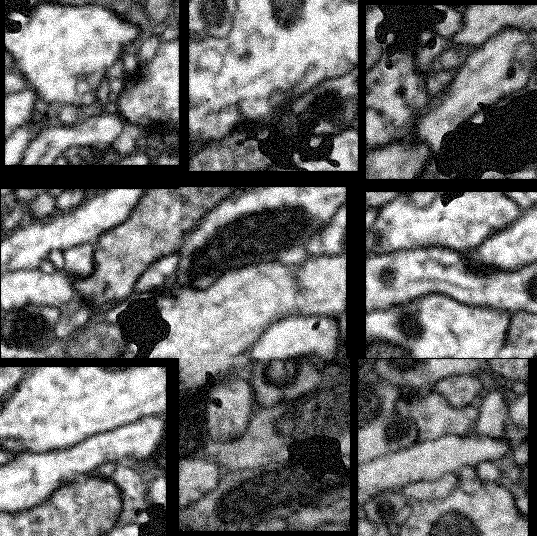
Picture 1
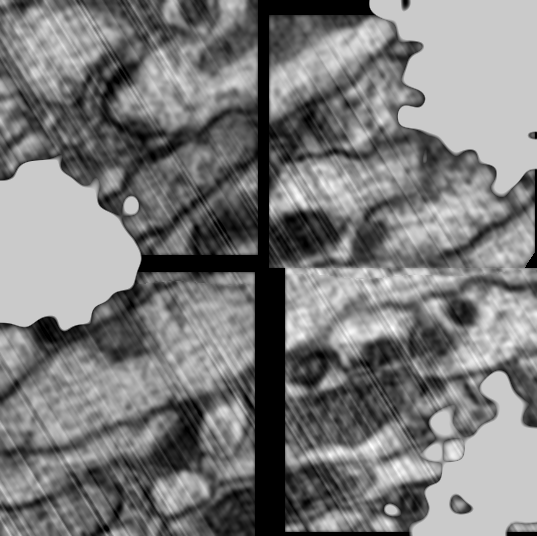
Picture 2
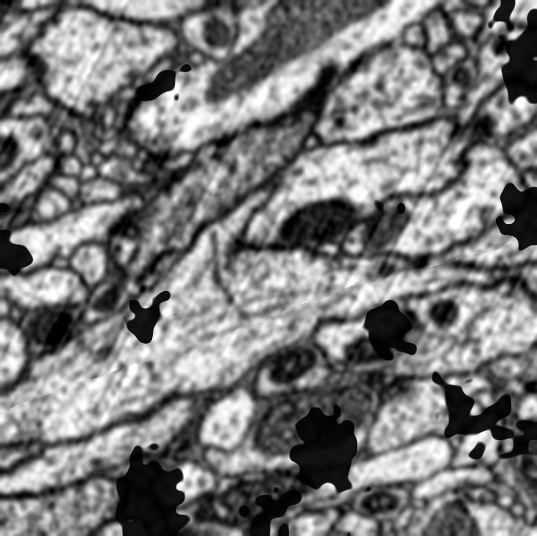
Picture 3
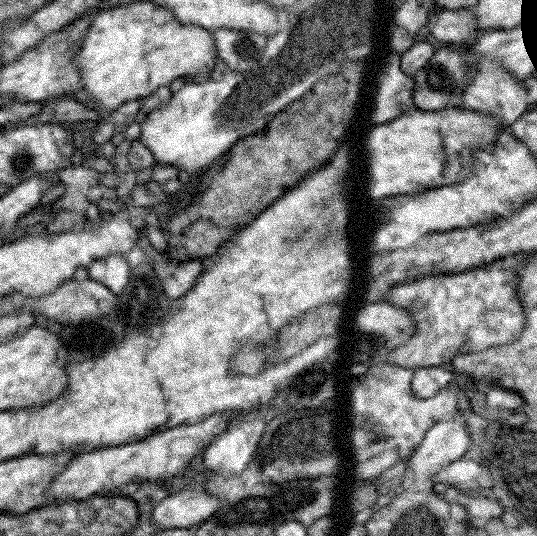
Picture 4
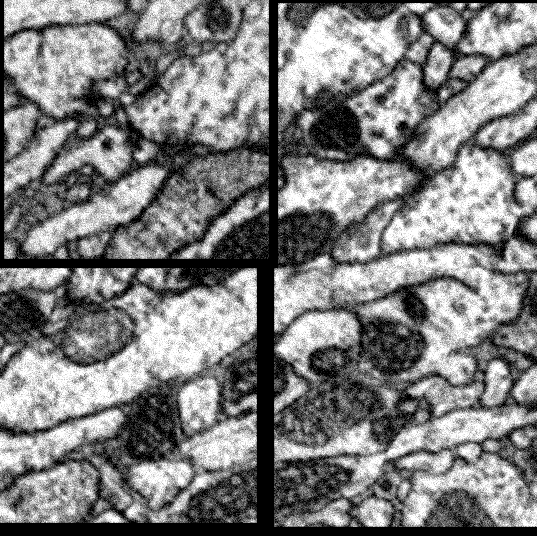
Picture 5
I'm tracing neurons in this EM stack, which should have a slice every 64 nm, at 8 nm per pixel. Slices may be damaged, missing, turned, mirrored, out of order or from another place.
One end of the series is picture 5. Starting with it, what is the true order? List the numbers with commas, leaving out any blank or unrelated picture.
5, 1, 2, 3, 4

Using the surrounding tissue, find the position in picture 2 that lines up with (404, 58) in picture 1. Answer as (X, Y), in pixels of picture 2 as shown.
(394, 68)

